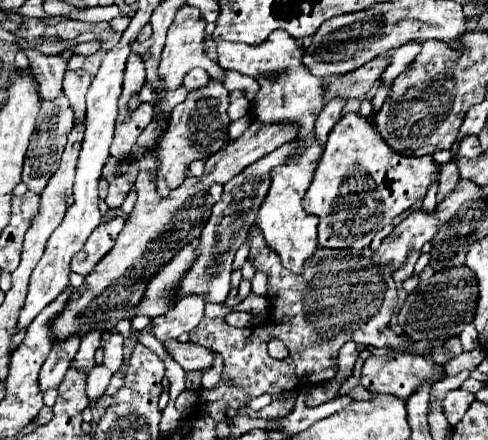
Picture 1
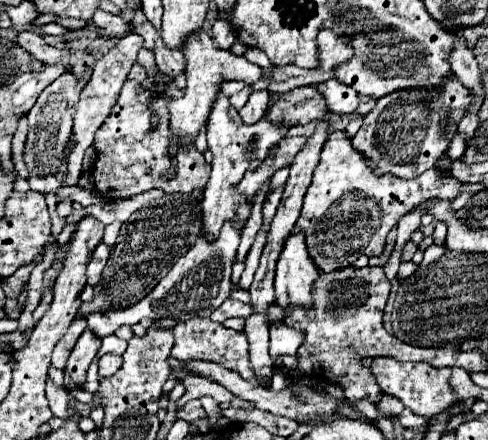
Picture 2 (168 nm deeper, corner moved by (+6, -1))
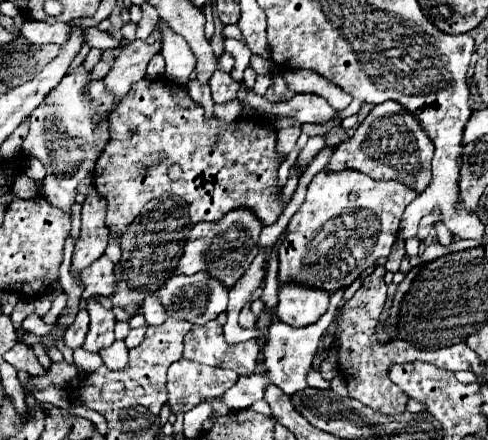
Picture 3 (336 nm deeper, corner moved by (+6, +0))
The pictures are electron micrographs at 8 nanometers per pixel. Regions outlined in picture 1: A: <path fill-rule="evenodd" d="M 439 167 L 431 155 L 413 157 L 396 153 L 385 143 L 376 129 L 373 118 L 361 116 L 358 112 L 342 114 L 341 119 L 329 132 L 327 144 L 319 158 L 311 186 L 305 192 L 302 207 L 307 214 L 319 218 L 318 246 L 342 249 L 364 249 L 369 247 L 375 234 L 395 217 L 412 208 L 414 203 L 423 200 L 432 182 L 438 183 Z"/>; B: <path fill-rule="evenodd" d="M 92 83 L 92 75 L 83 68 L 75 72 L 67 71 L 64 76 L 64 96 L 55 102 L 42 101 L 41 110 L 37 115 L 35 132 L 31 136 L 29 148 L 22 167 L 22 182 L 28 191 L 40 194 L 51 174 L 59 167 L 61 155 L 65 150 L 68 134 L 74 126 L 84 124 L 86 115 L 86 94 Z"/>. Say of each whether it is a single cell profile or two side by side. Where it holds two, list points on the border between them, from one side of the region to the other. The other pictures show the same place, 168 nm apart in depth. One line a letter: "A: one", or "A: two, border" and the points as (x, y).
A: one
B: two, border (64, 96), (72, 111), (74, 125)

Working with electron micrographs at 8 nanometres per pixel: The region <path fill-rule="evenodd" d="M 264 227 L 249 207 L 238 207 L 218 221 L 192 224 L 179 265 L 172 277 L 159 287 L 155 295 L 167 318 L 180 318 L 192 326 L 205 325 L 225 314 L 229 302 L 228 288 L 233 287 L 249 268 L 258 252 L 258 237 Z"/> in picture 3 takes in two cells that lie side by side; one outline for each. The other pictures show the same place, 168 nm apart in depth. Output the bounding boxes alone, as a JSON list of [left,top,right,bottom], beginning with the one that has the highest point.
[[174,207,264,288],[155,270,229,326]]

